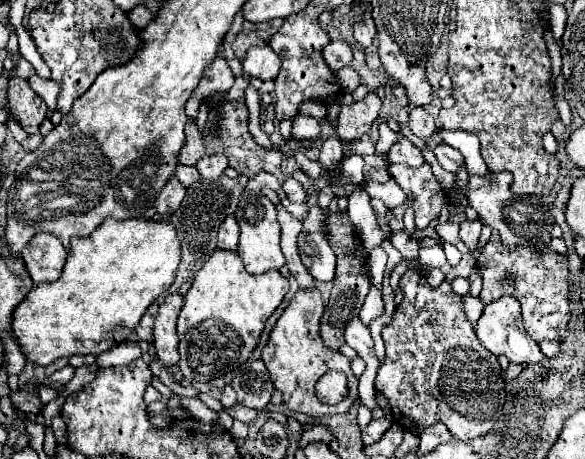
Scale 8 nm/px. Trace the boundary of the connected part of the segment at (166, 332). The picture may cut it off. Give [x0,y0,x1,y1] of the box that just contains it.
[154,294,182,366]

